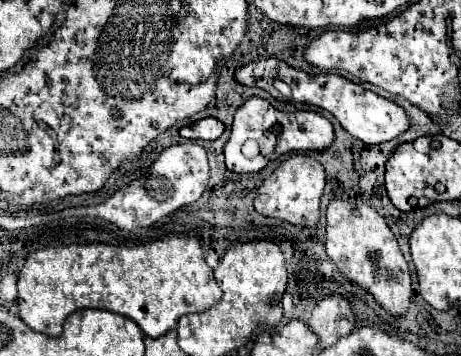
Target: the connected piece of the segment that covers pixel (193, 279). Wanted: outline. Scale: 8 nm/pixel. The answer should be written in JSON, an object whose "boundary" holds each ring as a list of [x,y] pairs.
{"boundary":[[[167,235],[161,239],[141,245],[113,246],[105,243],[91,245],[67,245],[67,247],[47,247],[29,253],[23,269],[19,271],[19,317],[37,333],[61,335],[67,315],[75,309],[105,309],[133,319],[141,331],[149,337],[159,337],[169,329],[177,327],[179,317],[189,313],[205,311],[222,298],[223,292],[215,283],[213,269],[205,263],[201,245],[195,237]]]}

